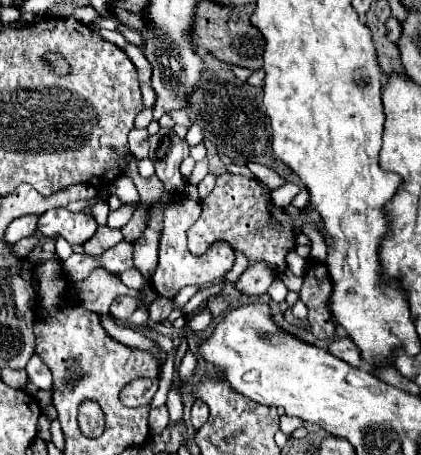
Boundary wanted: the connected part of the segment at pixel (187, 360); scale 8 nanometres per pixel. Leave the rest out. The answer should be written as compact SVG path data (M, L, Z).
M187 350L179 368L179 378L181 383L188 382L194 376L196 365L196 356L190 350Z

